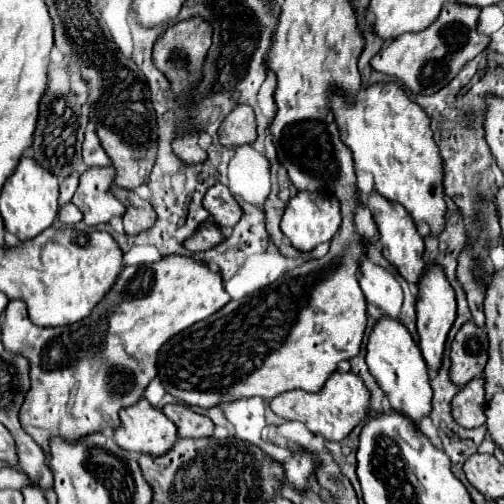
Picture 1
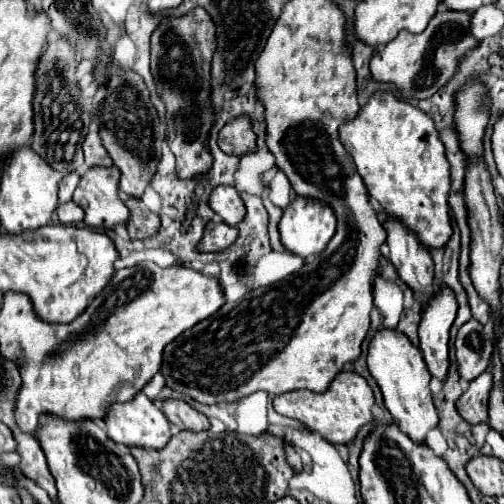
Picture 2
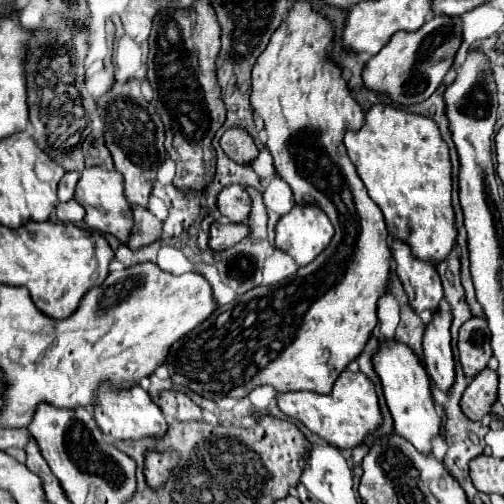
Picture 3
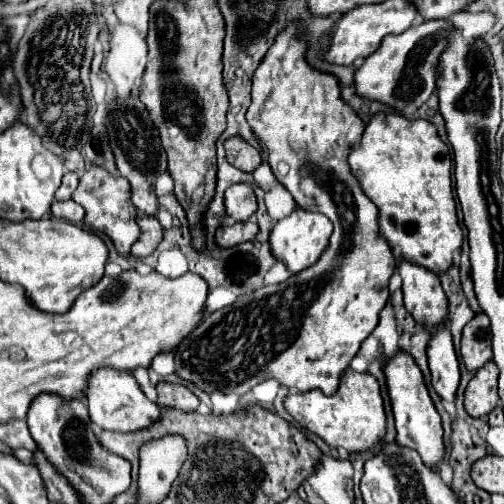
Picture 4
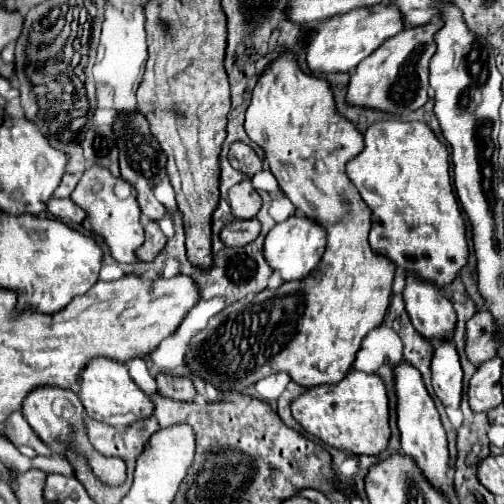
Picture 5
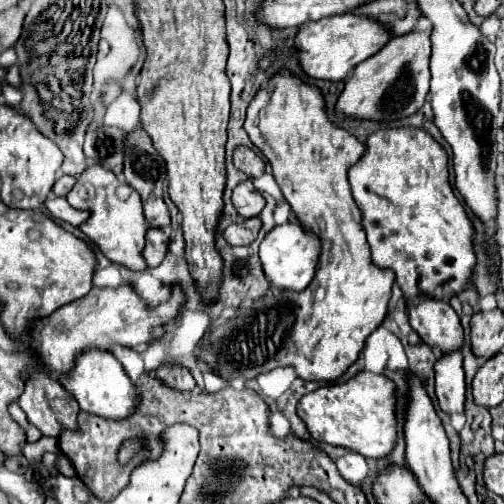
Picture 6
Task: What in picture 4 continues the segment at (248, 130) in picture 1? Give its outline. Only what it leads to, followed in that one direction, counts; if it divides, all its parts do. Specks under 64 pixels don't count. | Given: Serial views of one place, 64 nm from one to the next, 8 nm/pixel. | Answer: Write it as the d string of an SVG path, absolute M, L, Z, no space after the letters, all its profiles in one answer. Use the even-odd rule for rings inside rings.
M230 136L226 142L224 142L224 148L226 148L226 156L228 156L228 162L244 172L252 172L262 160L260 160L260 152L250 146L244 138L240 136Z

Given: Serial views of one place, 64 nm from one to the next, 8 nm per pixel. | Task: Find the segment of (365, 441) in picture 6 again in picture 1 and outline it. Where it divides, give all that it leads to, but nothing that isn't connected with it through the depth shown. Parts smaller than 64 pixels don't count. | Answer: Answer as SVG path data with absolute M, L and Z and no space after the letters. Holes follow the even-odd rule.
M334 372L326 380L326 384L320 392L308 394L304 390L290 390L290 392L284 392L284 394L278 394L276 398L272 398L270 408L276 416L280 416L284 420L302 422L310 432L314 432L326 440L342 440L352 432L352 428L356 424L360 424L366 418L368 400L370 400L370 394L360 376L356 376L352 372L348 372L348 374Z

